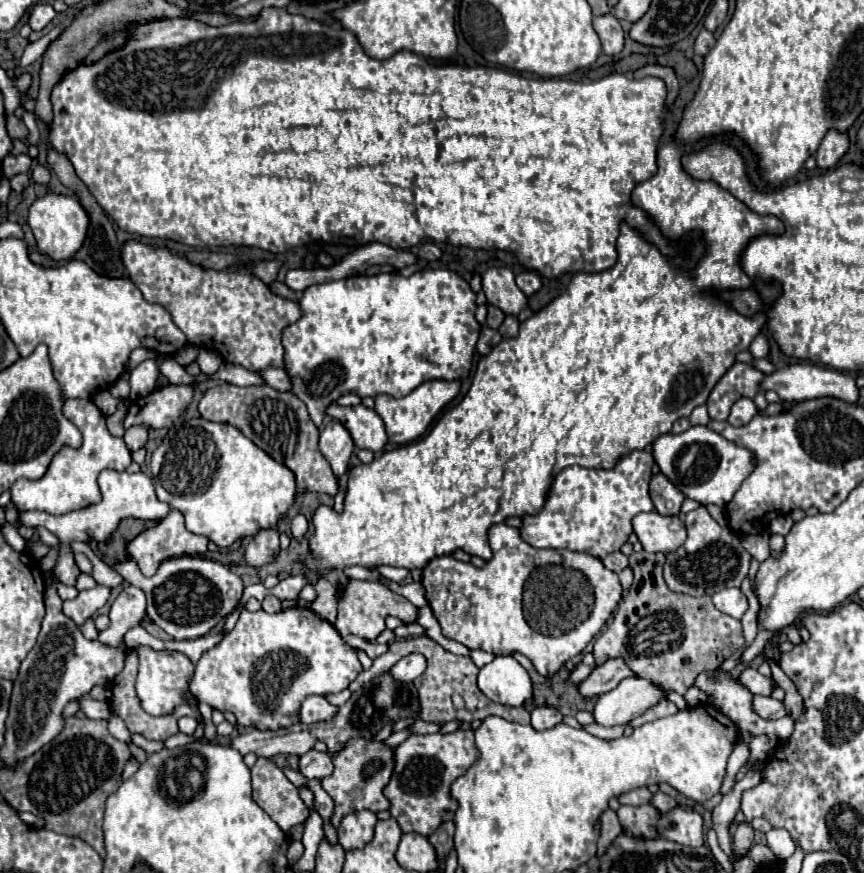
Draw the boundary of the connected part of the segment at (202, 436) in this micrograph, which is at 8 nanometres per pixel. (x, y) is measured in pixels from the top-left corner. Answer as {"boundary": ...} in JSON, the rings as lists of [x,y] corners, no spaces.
{"boundary":[[[202,417],[190,419],[178,427],[170,427],[162,445],[152,455],[150,469],[158,499],[182,511],[188,531],[210,539],[218,547],[230,547],[238,539],[252,539],[256,531],[276,527],[296,499],[296,479],[288,467],[276,463],[236,427],[206,421]]]}

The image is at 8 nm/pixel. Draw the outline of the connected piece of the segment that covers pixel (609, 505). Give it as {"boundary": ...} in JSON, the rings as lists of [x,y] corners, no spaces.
{"boundary":[[[642,449],[622,457],[610,471],[584,469],[578,465],[560,471],[540,515],[522,517],[522,539],[536,549],[586,551],[598,559],[604,559],[608,553],[620,551],[620,547],[632,535],[632,517],[642,511],[654,509],[648,493],[652,465],[654,459],[650,449]]]}

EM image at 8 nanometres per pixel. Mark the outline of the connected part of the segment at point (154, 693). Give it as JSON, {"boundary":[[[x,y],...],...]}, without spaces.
{"boundary":[[[138,647],[138,655],[140,655],[140,667],[136,679],[136,693],[142,703],[142,709],[150,715],[172,713],[176,705],[184,703],[180,693],[188,689],[188,681],[194,673],[194,665],[188,661],[186,655],[176,651],[154,651],[150,647]]]}

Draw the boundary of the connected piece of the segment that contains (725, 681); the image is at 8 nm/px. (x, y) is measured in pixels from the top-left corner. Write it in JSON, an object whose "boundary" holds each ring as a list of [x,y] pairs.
{"boundary":[[[708,671],[708,673],[702,673],[696,677],[694,681],[696,687],[700,687],[706,695],[712,695],[714,697],[714,707],[718,711],[722,711],[728,719],[732,719],[740,729],[744,731],[750,731],[752,735],[768,735],[772,741],[784,741],[790,737],[792,733],[792,717],[784,717],[780,721],[766,721],[762,717],[758,717],[754,711],[752,711],[752,693],[748,689],[744,689],[736,679],[730,679],[724,671]]]}

